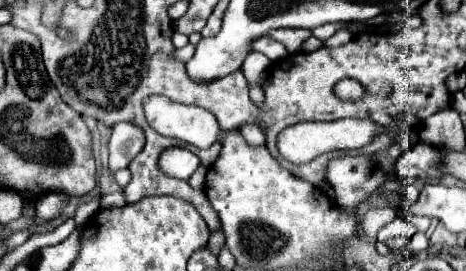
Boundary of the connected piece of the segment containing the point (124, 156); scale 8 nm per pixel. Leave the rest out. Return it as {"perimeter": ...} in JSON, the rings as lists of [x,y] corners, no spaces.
{"perimeter":[[[120,122],[112,128],[110,136],[110,170],[116,172],[120,168],[128,168],[128,164],[136,158],[136,154],[144,146],[144,134],[138,126],[130,122]]]}

